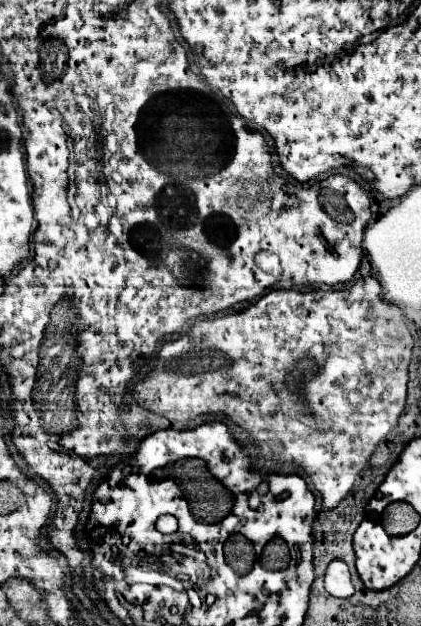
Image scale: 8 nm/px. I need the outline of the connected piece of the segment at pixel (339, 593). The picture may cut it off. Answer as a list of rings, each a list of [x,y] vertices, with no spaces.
[[[332,560],[324,574],[326,590],[336,598],[350,598],[354,594],[354,586],[350,580],[350,570],[344,560]]]

